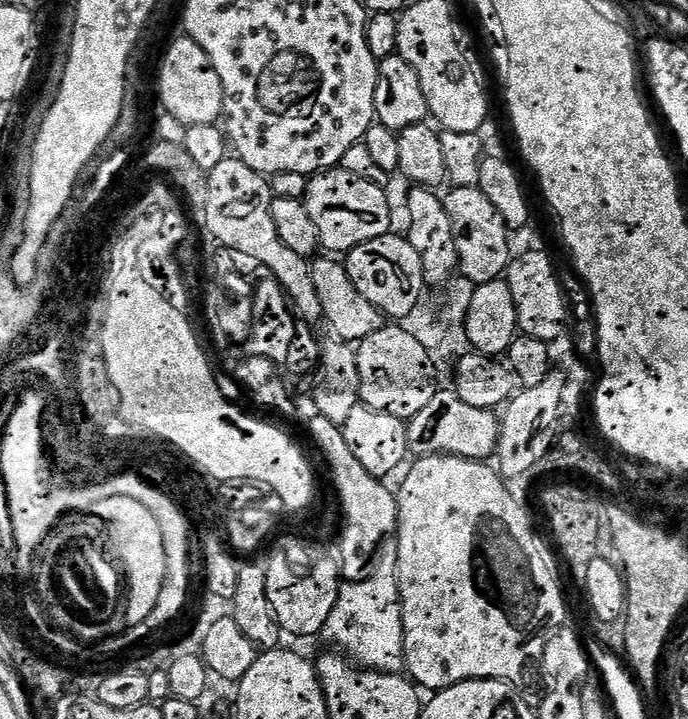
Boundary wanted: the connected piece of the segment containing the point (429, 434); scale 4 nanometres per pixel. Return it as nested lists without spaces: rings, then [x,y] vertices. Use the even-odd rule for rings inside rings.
[[[438,390],[434,394],[434,398],[430,398],[430,403],[422,410],[418,410],[418,414],[414,414],[412,420],[407,421],[408,451],[416,458],[445,455],[484,462],[495,457],[496,447],[500,441],[500,421],[501,417],[493,409],[479,409],[467,405],[454,390],[448,390],[448,392]]]

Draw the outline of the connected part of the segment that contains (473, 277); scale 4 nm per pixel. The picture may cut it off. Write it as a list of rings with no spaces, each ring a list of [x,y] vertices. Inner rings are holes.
[[[452,186],[447,190],[449,192],[443,193],[442,199],[446,206],[446,214],[450,214],[450,226],[454,230],[454,246],[458,246],[459,275],[465,276],[472,286],[501,279],[514,259],[512,244],[508,241],[510,230],[502,214],[494,210],[494,202],[490,202],[490,198],[486,198],[486,194],[482,194],[482,190],[478,187]]]

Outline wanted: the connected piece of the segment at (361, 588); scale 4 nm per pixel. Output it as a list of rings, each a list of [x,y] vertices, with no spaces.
[[[385,554],[382,562],[378,562],[378,570],[374,570],[370,578],[357,584],[341,583],[338,602],[334,602],[330,618],[326,618],[322,640],[328,643],[325,645],[339,650],[362,668],[397,674],[405,671],[404,627],[395,555]]]

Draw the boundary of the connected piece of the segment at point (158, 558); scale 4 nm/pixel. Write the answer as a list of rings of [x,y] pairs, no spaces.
[[[119,496],[94,502],[91,515],[111,523],[112,541],[116,554],[126,558],[126,574],[129,582],[129,606],[126,622],[129,626],[142,623],[146,614],[154,610],[158,594],[162,594],[162,582],[166,578],[166,546],[162,546],[162,530],[154,514],[140,500]]]

